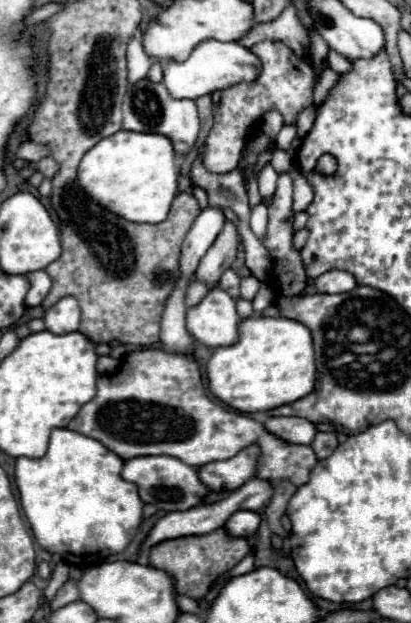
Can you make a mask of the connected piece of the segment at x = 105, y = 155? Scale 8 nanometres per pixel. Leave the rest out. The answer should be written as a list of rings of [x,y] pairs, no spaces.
[[[118,131],[90,149],[78,167],[78,183],[108,211],[134,223],[160,223],[178,195],[178,163],[172,141],[158,133]]]

